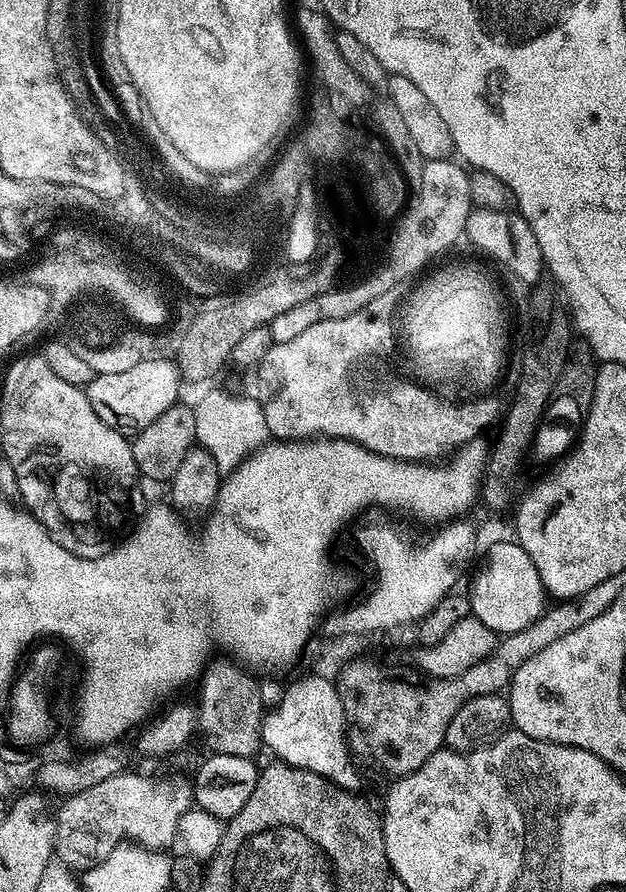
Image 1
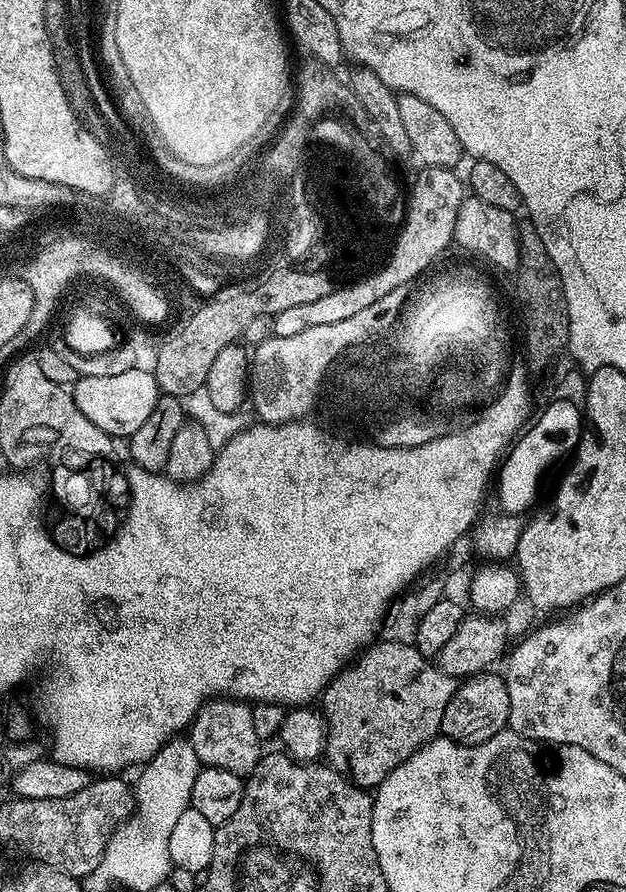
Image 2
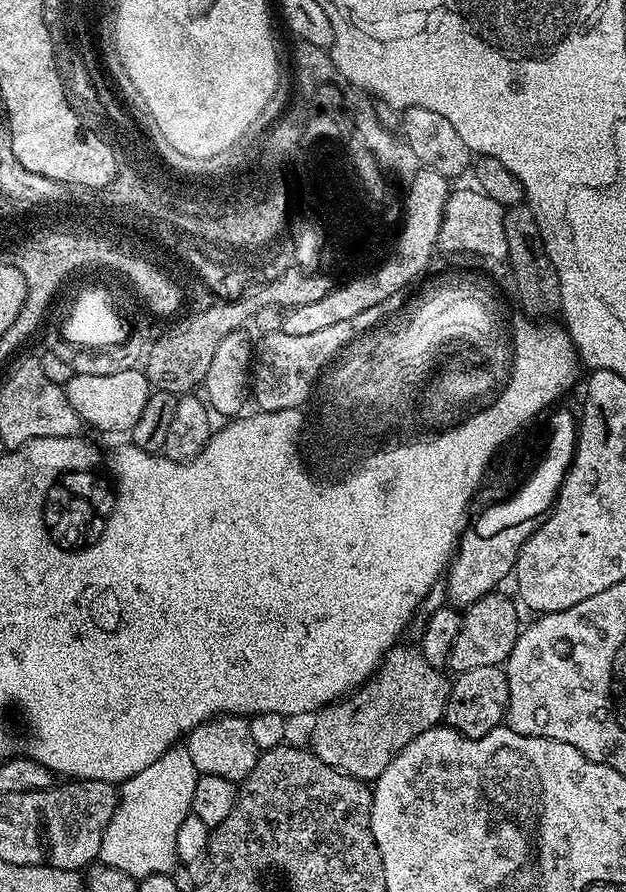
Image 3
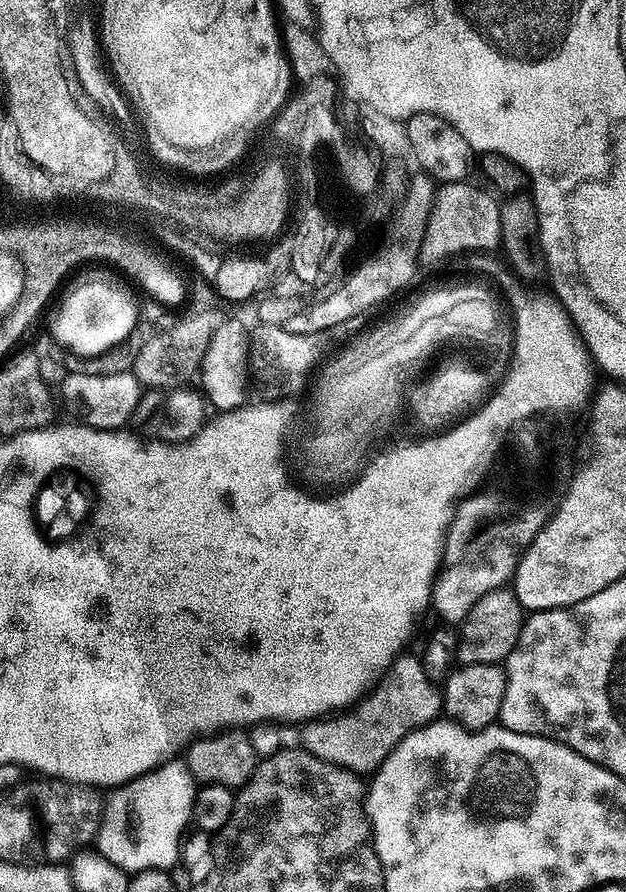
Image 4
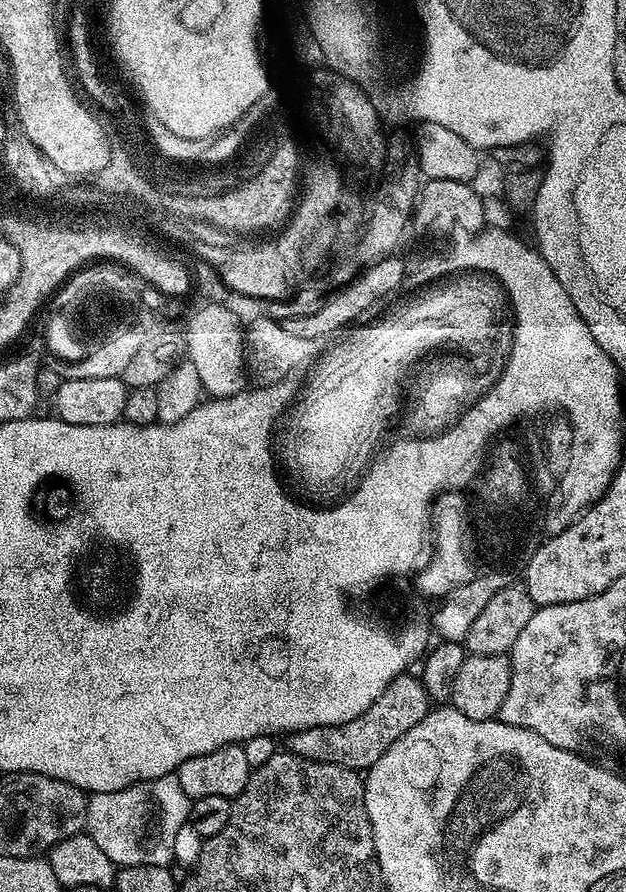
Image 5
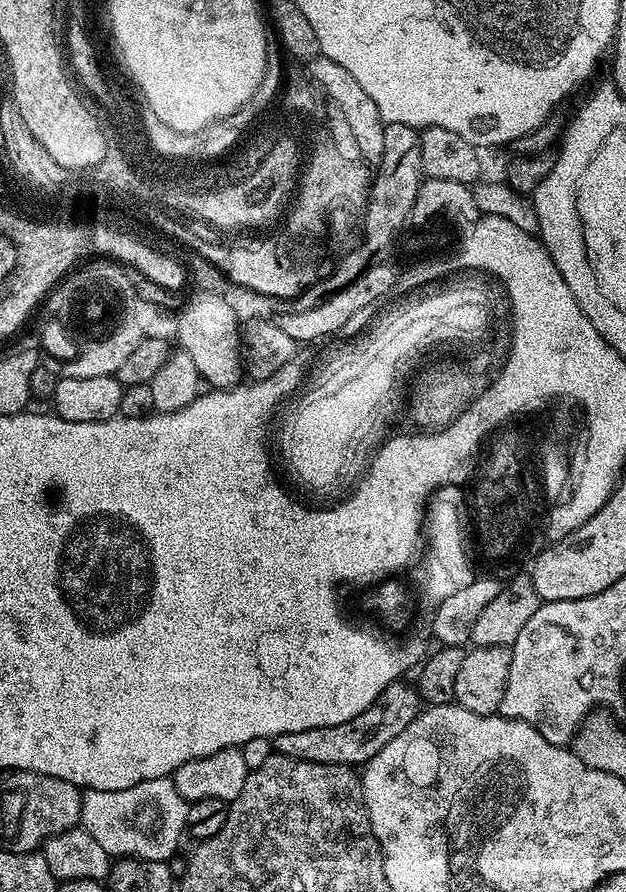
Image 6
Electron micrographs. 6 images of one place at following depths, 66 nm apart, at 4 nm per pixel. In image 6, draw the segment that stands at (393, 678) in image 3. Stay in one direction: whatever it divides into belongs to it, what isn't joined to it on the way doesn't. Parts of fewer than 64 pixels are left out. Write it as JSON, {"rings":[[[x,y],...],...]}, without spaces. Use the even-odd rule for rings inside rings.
{"rings":[[[393,682],[386,686],[375,704],[370,704],[362,714],[349,720],[341,720],[334,726],[322,726],[314,730],[298,730],[290,734],[275,737],[274,748],[281,756],[298,758],[302,762],[322,762],[323,764],[347,764],[363,766],[386,746],[386,742],[394,742],[410,722],[422,711],[420,693],[411,683]]]}

